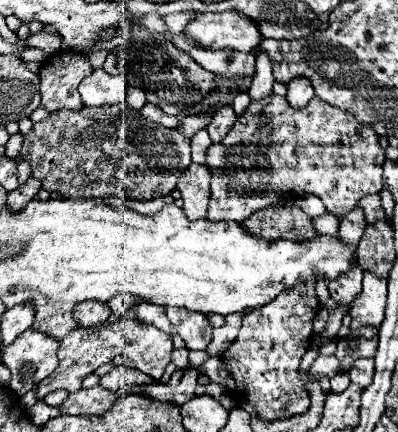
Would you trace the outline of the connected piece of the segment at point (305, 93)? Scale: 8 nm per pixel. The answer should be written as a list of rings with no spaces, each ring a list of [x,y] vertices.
[[[295,78],[289,86],[287,86],[287,102],[293,108],[303,108],[305,104],[309,104],[309,100],[313,98],[313,88],[309,86],[309,80],[305,78]]]

